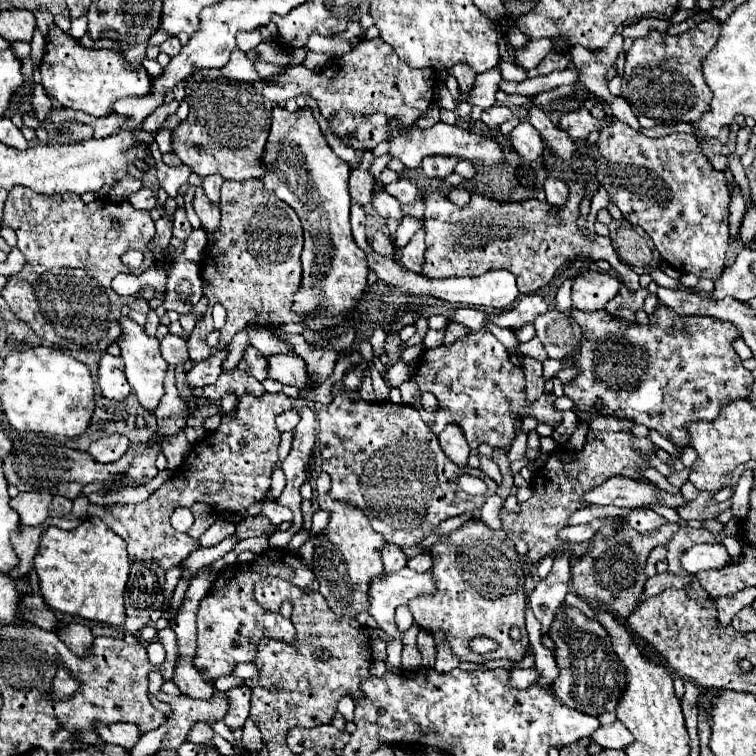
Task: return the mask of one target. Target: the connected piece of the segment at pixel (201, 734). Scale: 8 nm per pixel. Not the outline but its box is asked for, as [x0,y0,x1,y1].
[187,723,215,745]

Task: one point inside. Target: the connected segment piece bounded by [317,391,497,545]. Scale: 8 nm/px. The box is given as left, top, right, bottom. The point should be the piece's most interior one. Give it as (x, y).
(382, 458)

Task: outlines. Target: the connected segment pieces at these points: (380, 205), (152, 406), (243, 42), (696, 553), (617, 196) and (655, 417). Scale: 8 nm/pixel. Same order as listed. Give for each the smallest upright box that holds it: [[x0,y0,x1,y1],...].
[[373,191,403,223],[119,317,167,411],[237,31,261,51],[681,545,731,573],[585,121,729,281],[565,307,753,447]]

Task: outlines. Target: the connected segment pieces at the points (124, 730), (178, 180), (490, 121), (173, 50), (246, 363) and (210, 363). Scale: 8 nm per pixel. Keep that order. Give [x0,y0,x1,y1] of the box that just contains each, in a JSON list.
[[99,723,141,749],[155,143,191,197],[481,105,517,127],[159,37,182,57],[237,345,267,381],[187,347,229,387]]

